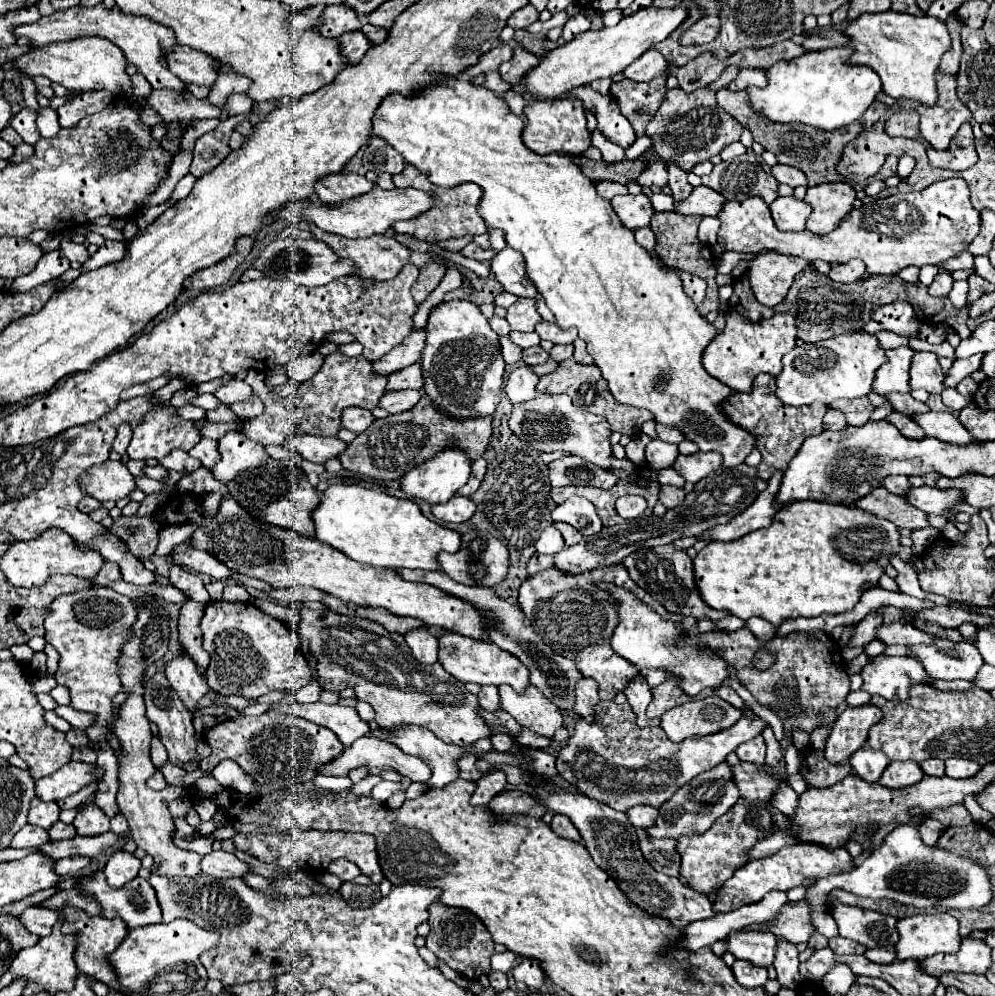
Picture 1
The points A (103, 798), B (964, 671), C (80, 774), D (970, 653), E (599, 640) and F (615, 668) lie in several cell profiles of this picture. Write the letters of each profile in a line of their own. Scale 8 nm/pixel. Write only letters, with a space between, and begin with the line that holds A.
A
B D
C
E F

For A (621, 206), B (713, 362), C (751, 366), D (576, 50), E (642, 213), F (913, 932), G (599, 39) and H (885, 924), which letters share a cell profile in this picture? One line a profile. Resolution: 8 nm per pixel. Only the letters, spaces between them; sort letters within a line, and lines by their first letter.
A E
B C
D G
F
H

